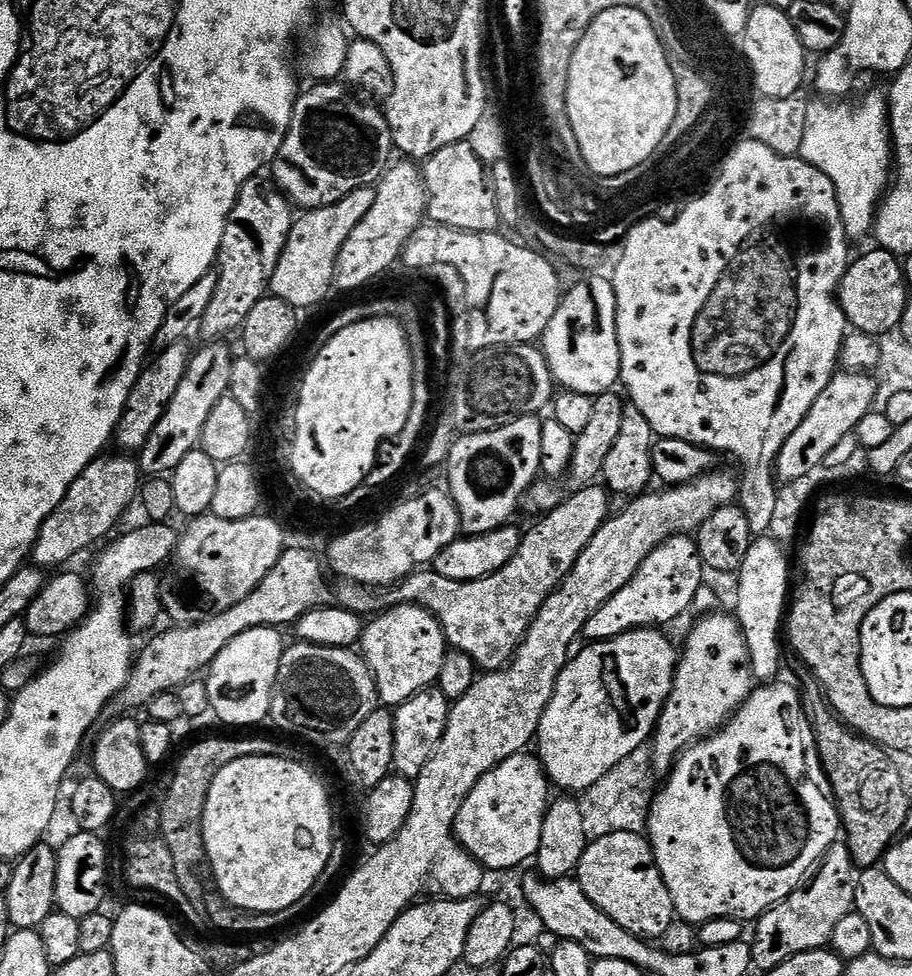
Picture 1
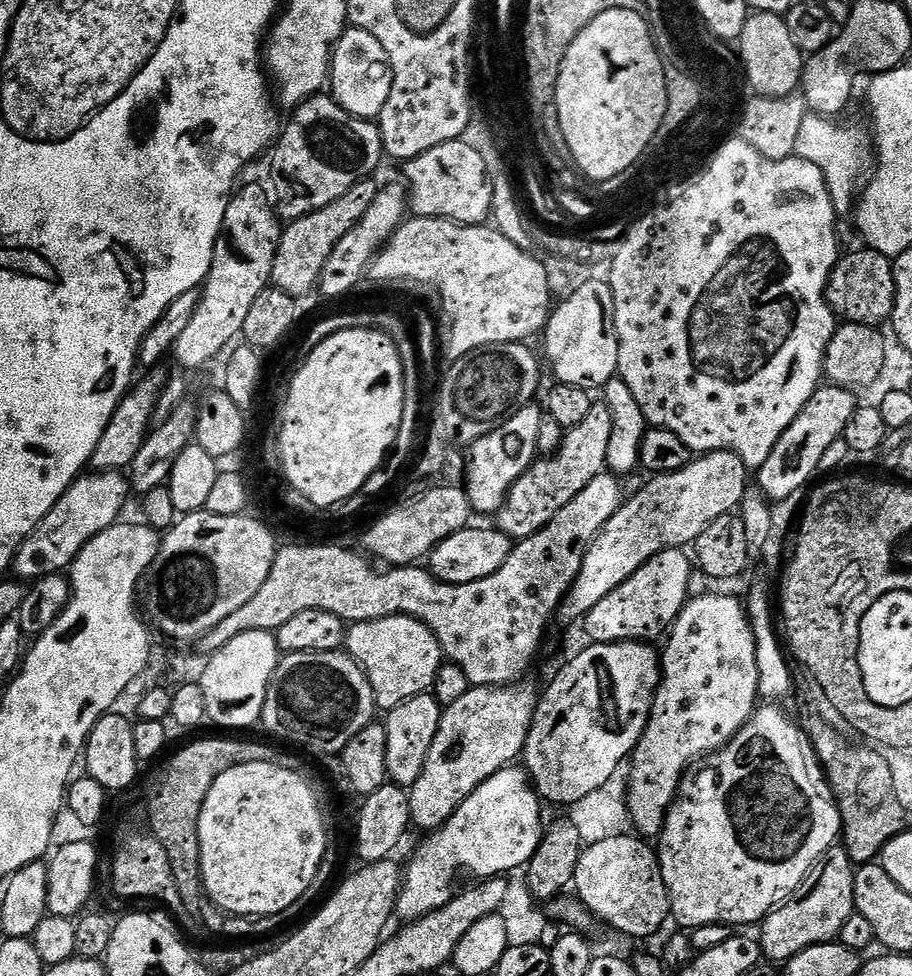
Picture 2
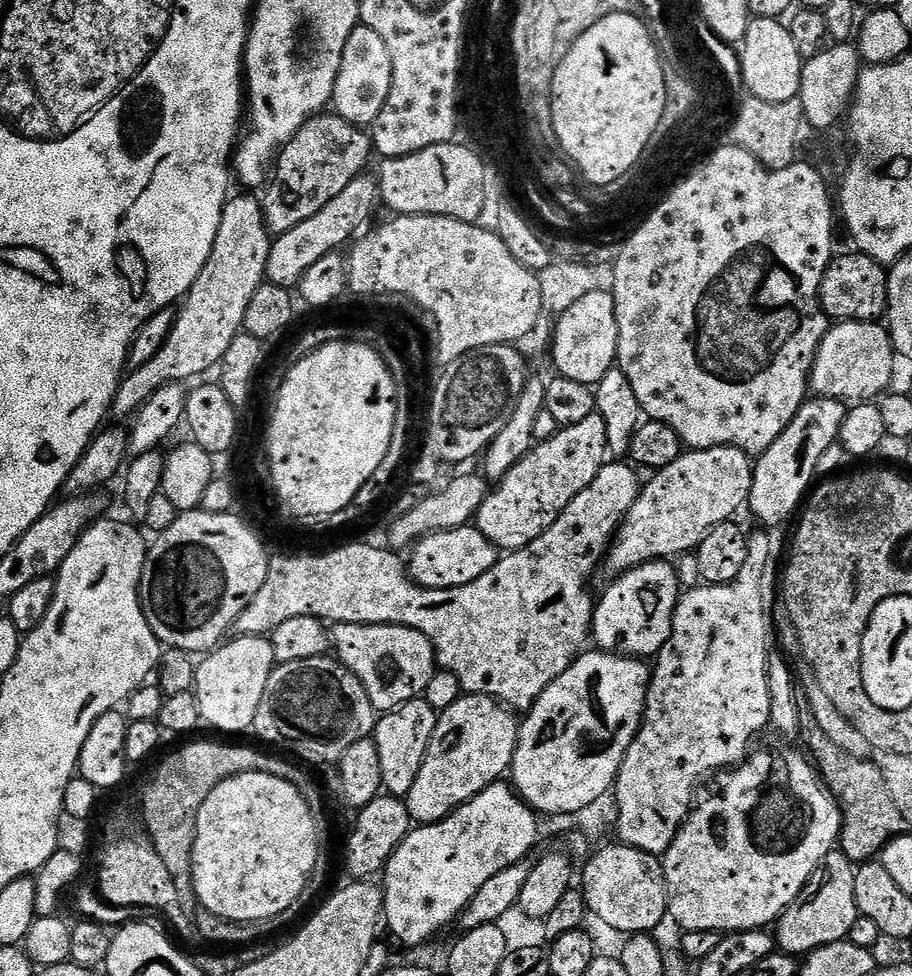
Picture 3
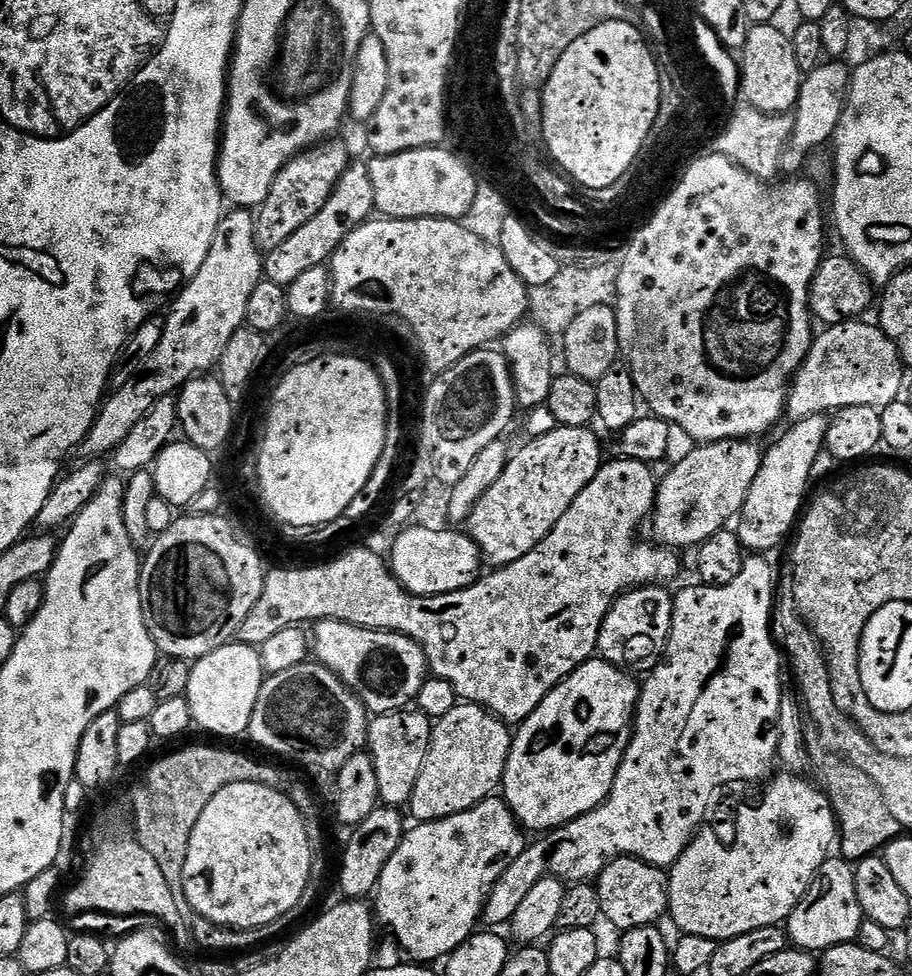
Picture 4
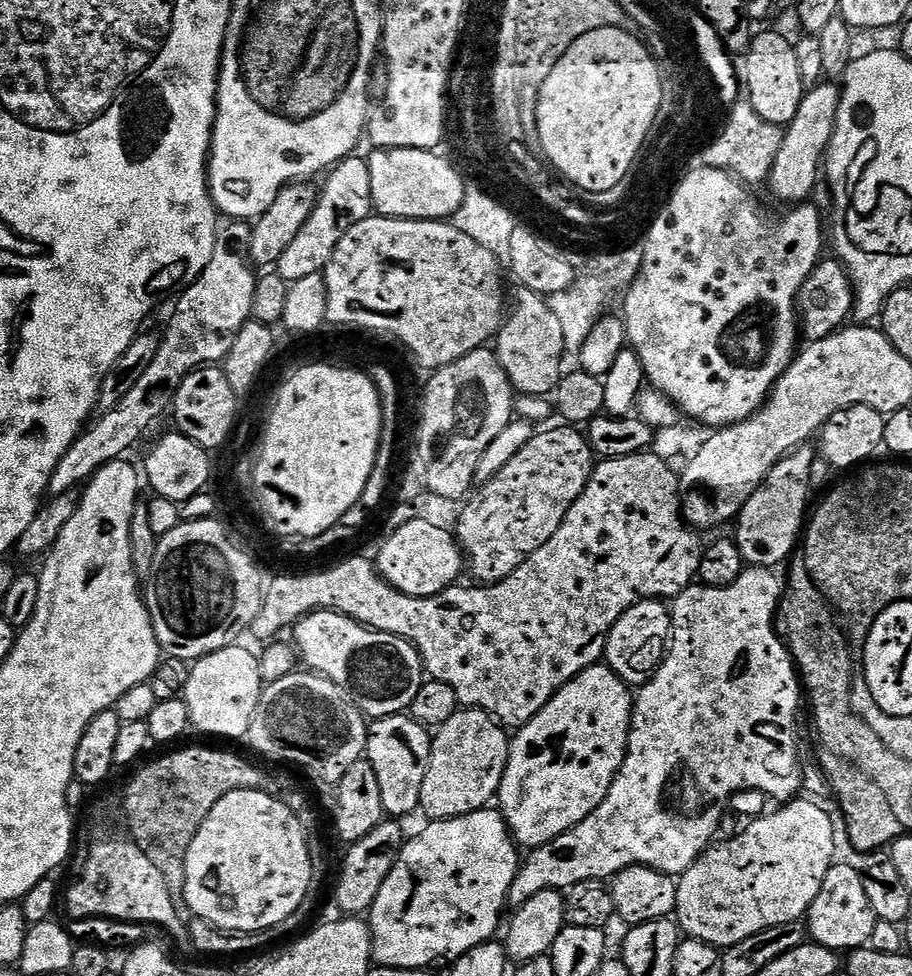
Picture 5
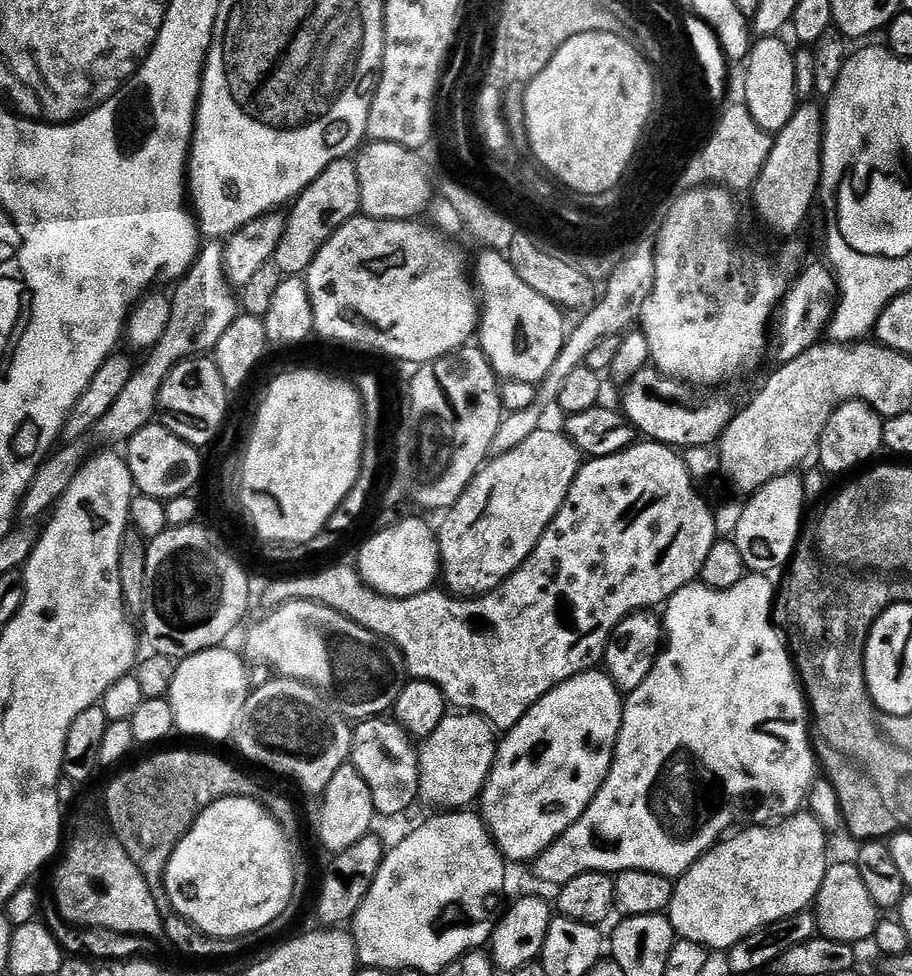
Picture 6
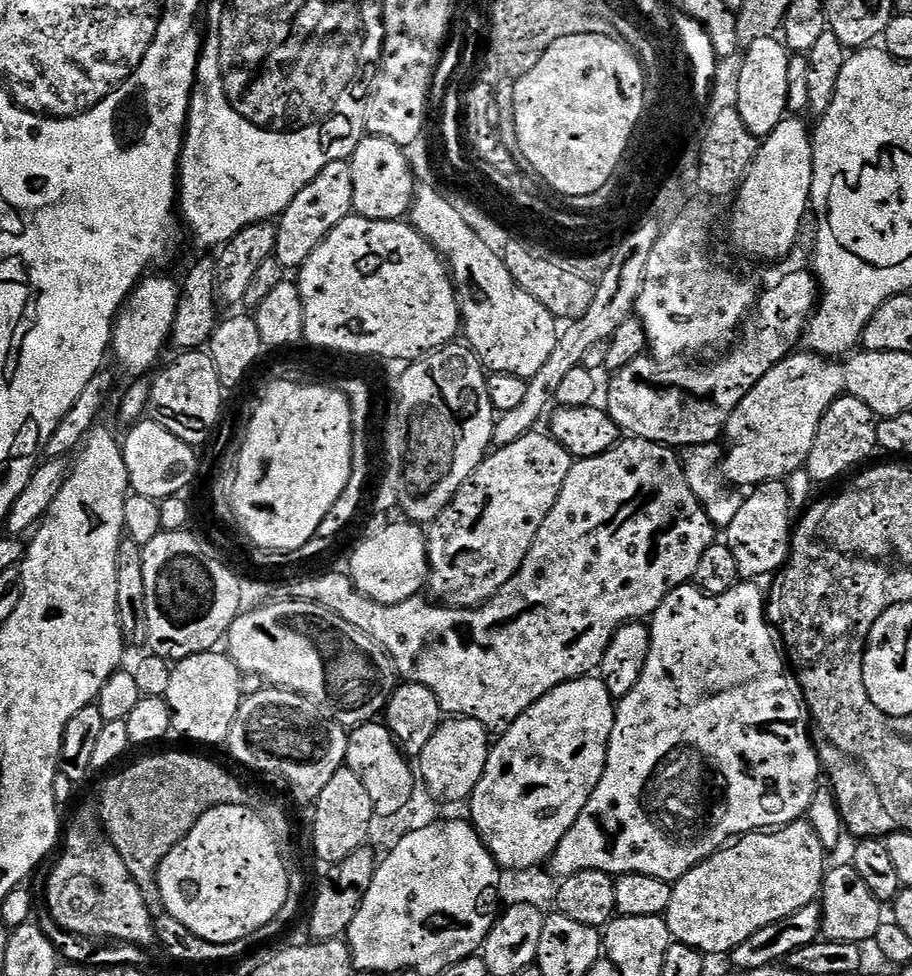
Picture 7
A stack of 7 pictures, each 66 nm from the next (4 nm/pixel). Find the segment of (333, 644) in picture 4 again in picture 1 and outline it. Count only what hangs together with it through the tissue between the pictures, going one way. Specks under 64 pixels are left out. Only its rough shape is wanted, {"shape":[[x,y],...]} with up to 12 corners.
{"shape":[[402,603],[363,625],[359,655],[379,703],[439,681],[444,631]]}

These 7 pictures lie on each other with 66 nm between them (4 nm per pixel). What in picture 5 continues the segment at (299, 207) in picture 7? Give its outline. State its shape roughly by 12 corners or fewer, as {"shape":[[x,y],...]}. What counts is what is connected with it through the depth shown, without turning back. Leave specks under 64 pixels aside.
{"shape":[[367,159],[327,173],[308,221],[280,255],[293,282],[319,273],[340,235],[373,215]]}

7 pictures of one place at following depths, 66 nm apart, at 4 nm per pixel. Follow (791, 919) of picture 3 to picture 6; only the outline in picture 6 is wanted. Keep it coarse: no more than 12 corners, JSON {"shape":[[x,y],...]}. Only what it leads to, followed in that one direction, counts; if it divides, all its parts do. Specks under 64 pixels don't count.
{"shape":[[852,862],[829,867],[814,901],[819,935],[853,946],[882,919]]}

